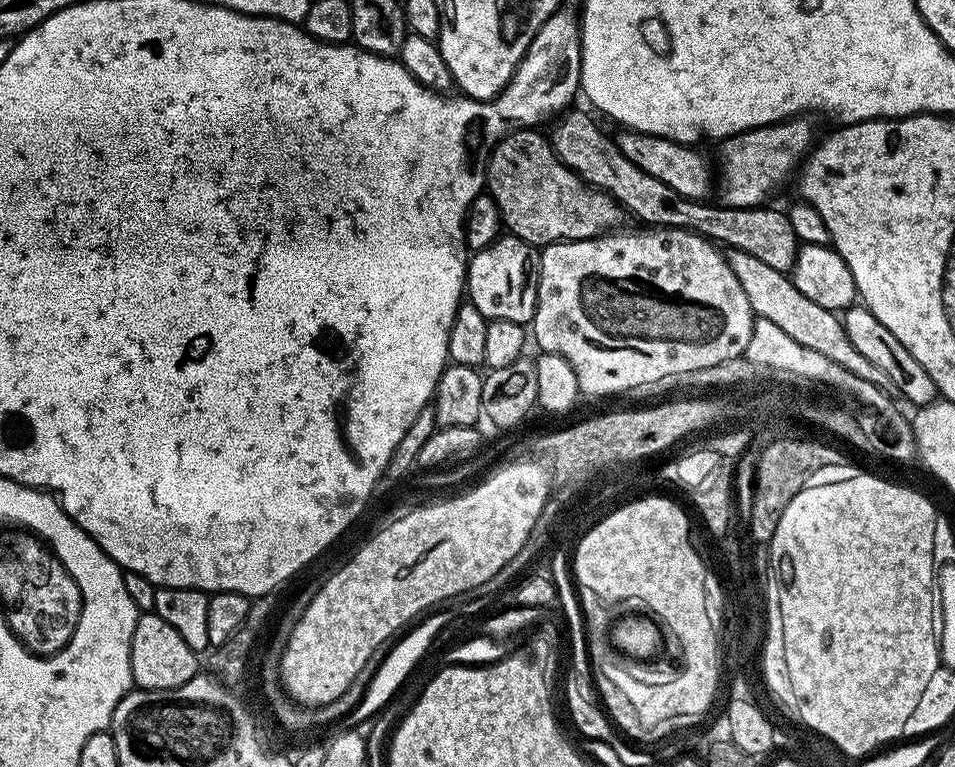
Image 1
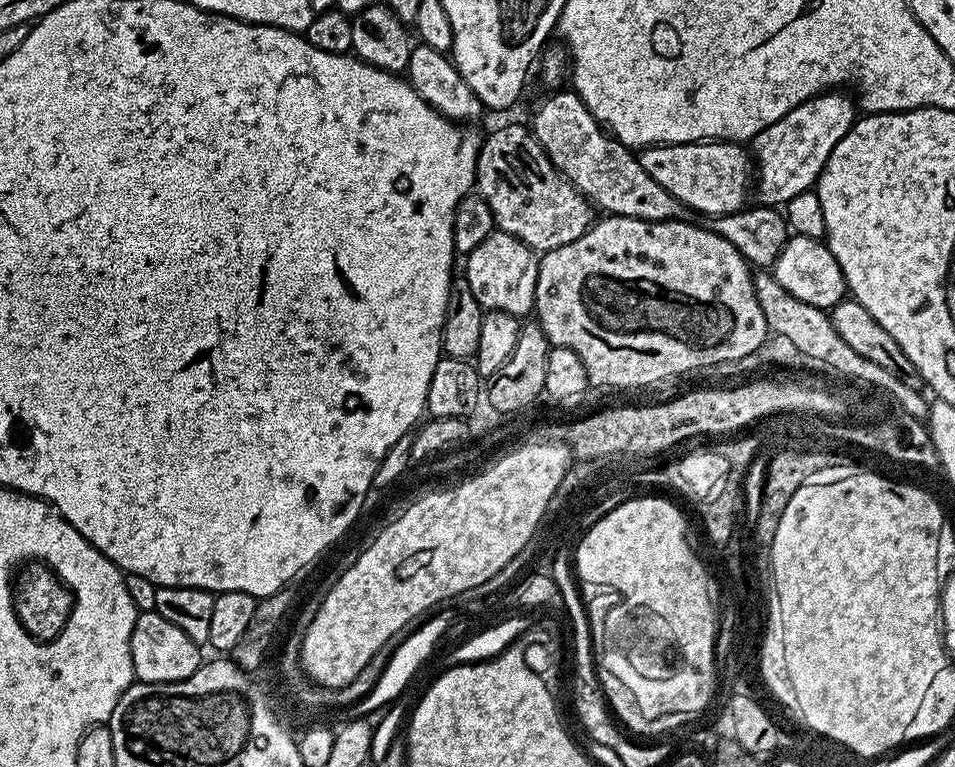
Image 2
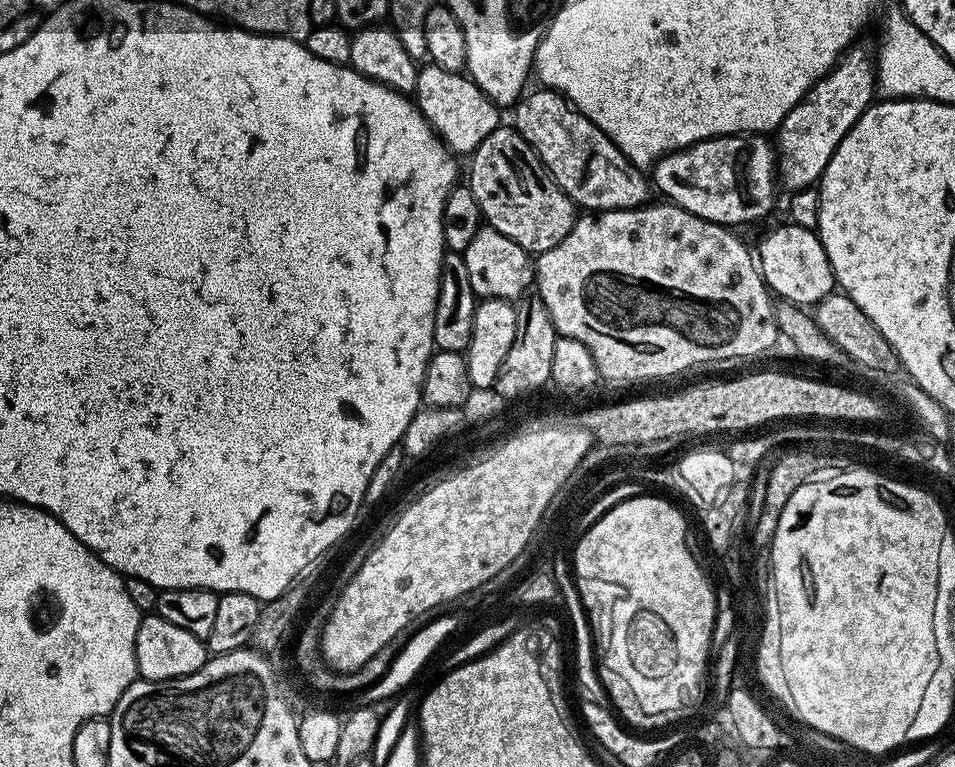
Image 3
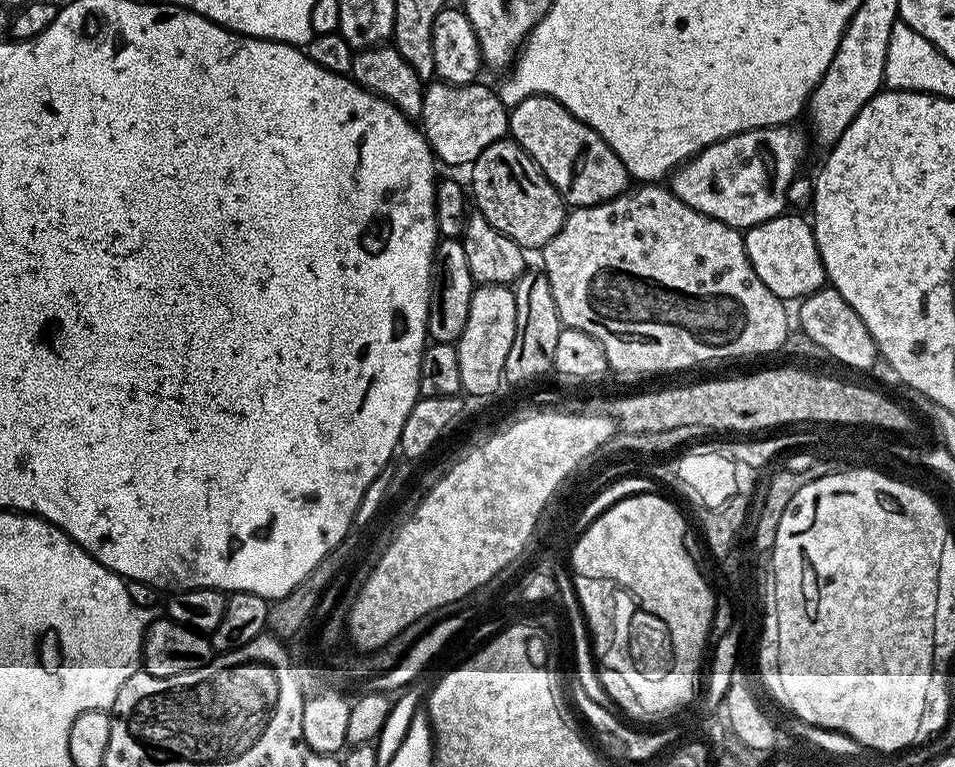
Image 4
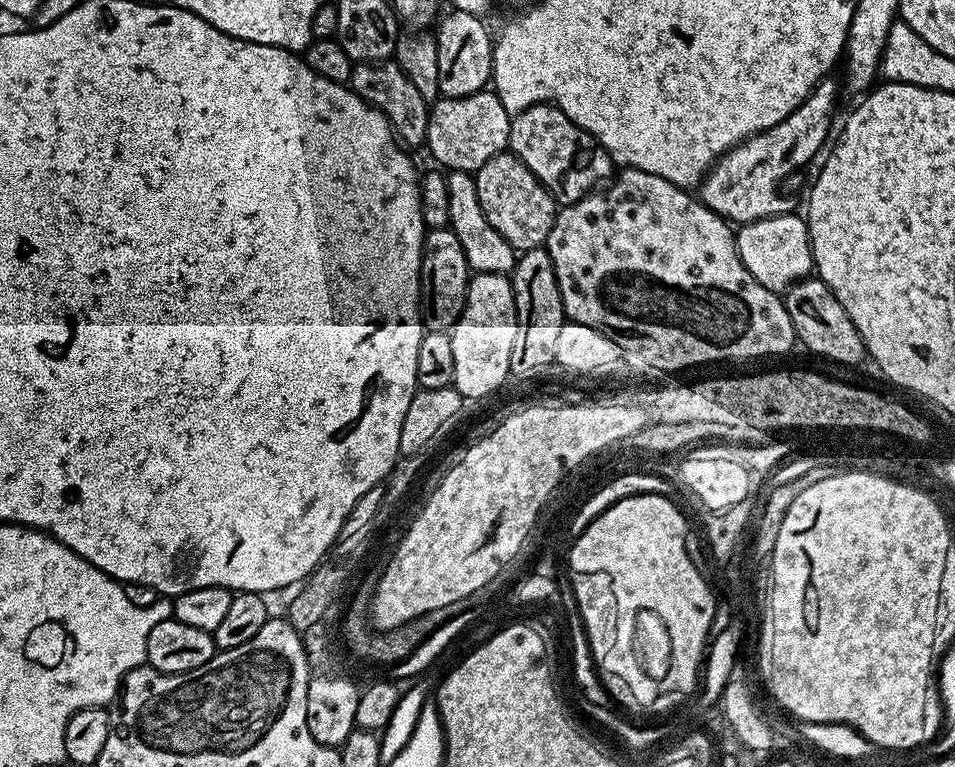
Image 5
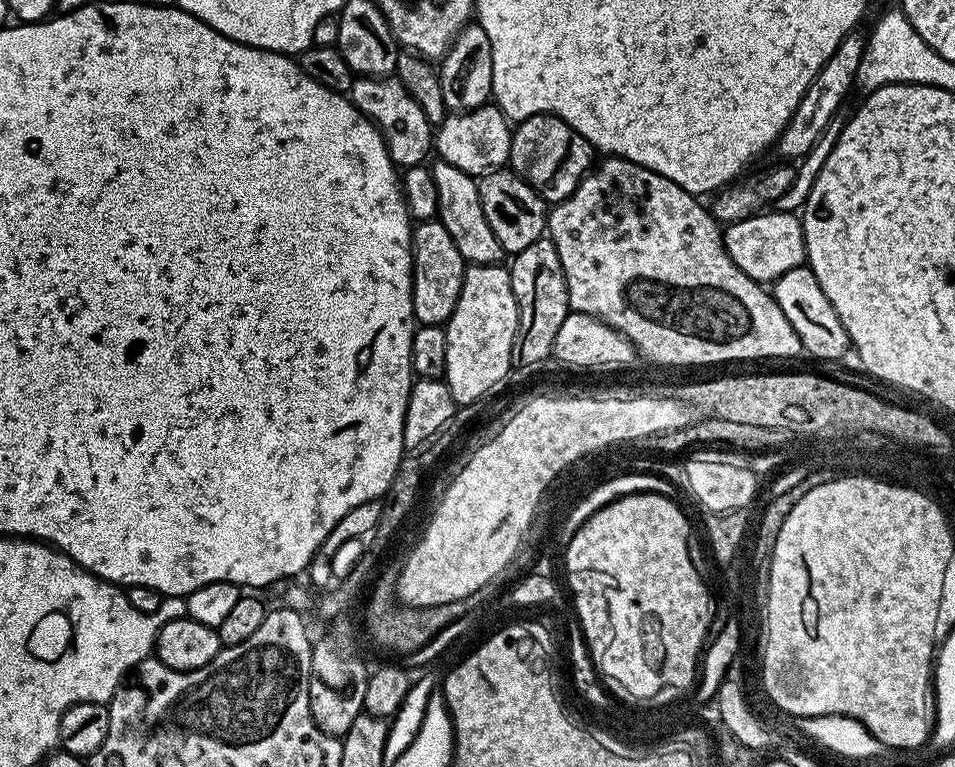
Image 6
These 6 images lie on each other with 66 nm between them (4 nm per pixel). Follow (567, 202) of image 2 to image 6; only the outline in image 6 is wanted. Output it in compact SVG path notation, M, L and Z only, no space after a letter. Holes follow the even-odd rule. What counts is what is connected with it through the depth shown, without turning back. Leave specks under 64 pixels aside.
M493 170L479 177L482 214L494 230L494 238L504 247L505 253L515 254L526 250L530 242L545 235L548 226L549 205L521 176L511 170Z

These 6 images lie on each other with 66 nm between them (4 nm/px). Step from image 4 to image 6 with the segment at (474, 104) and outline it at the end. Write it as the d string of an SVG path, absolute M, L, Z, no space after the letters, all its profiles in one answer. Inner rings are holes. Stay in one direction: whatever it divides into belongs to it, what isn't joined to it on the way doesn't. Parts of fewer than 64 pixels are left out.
M489 102L469 112L448 115L435 129L434 152L439 159L450 162L450 166L458 166L458 170L479 178L486 172L503 169L508 164L513 138L514 132L508 117L502 114L495 103Z

